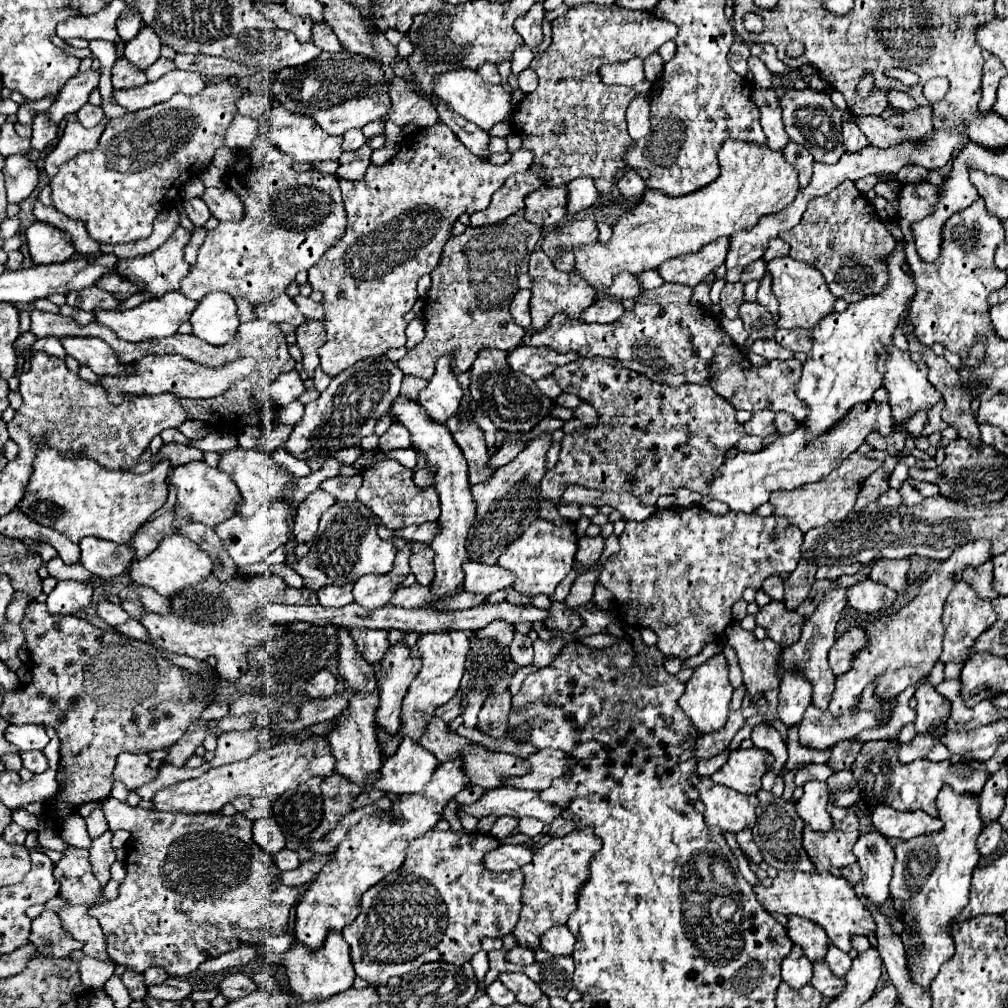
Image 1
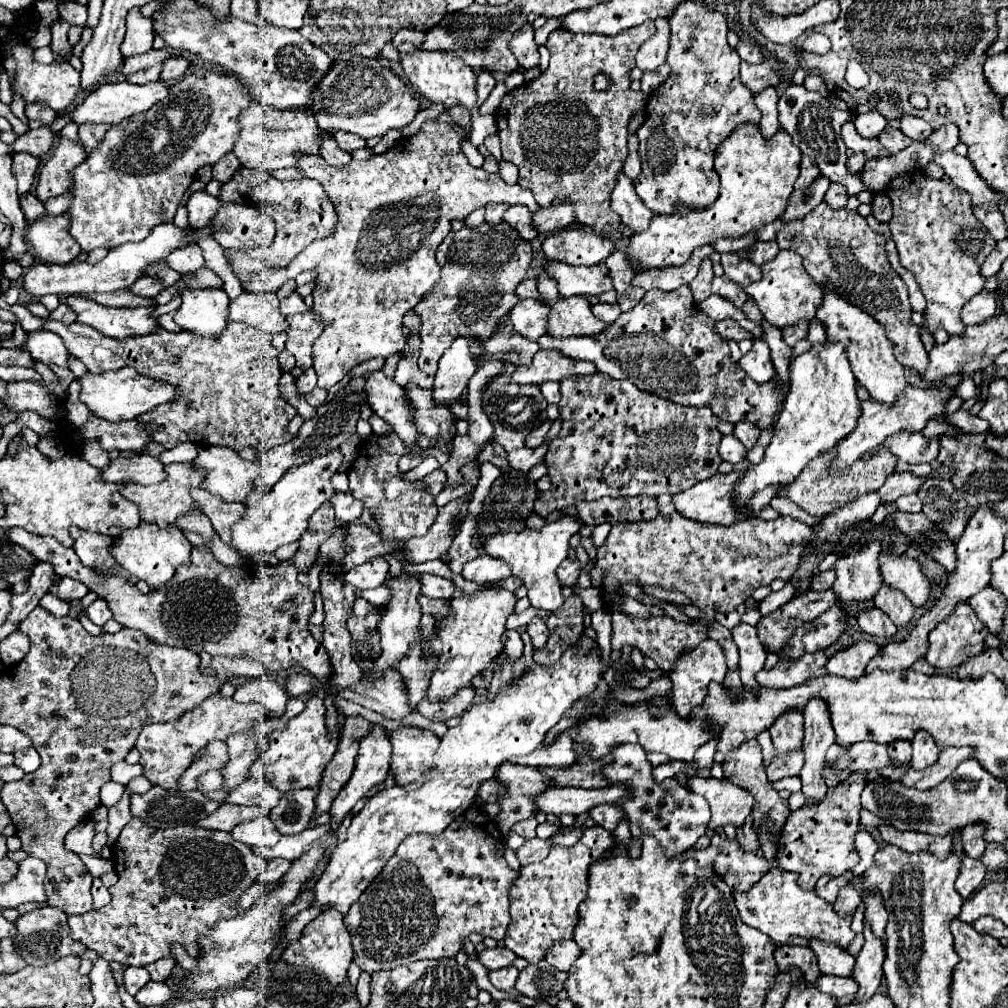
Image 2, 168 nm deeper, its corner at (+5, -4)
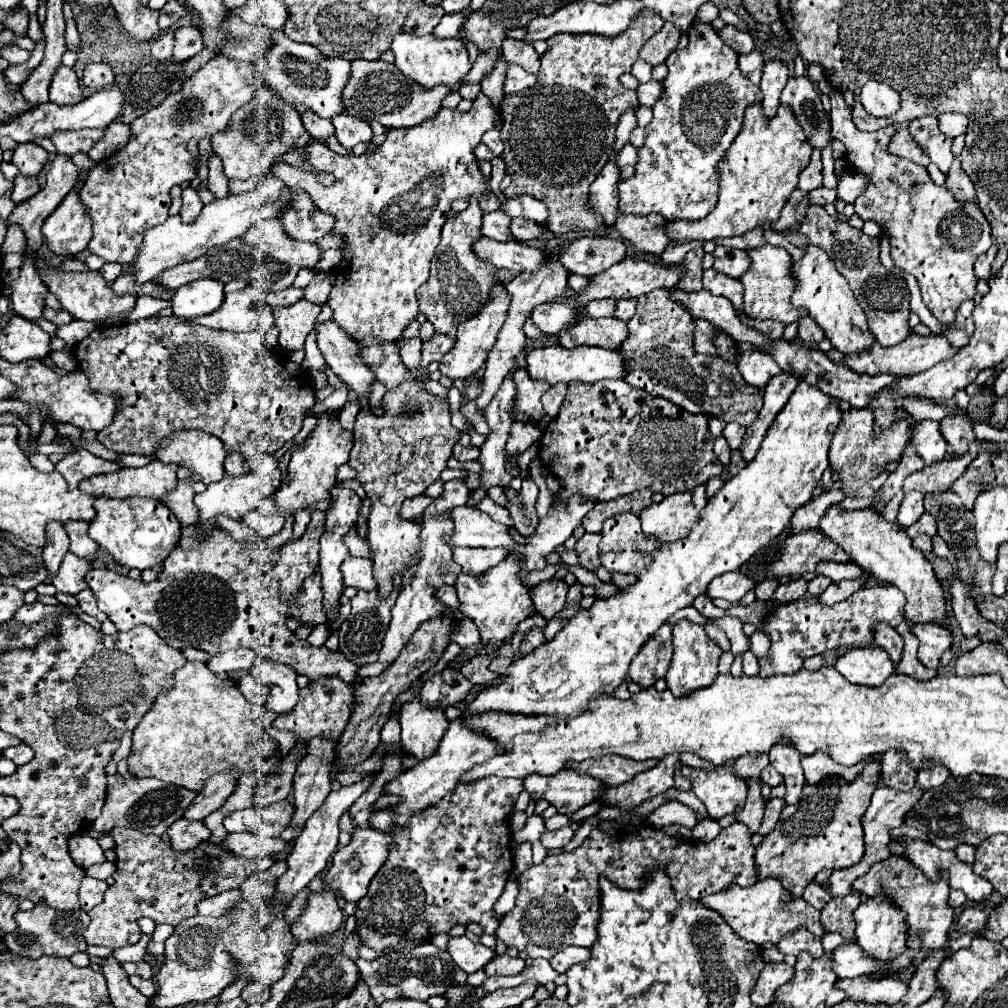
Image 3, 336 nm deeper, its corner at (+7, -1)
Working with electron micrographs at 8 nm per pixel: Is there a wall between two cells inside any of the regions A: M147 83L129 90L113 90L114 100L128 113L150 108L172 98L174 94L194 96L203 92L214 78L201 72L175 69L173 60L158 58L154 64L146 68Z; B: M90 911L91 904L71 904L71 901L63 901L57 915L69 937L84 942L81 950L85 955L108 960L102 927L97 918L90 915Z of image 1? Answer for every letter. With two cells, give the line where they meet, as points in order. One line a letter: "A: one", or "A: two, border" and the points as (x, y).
A: two, border (175, 69), (167, 71), (153, 81), (147, 82)
B: one

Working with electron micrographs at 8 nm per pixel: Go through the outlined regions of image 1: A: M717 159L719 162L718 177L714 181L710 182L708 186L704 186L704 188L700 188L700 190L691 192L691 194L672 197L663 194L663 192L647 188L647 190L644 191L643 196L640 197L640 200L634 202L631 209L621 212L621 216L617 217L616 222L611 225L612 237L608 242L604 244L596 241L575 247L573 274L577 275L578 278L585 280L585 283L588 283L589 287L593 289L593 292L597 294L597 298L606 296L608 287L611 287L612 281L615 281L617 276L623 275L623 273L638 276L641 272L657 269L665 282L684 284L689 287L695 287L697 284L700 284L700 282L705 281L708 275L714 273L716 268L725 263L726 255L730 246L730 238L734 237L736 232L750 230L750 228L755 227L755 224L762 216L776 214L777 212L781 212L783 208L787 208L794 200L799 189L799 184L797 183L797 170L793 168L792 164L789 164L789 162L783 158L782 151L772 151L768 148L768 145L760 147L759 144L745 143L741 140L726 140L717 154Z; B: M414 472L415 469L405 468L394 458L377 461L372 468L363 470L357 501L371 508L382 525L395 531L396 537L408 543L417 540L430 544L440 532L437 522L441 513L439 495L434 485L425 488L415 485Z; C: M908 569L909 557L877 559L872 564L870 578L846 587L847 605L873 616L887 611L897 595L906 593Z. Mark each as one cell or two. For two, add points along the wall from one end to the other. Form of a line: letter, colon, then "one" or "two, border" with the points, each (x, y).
A: two, border (729, 238), (721, 236), (714, 241), (705, 243), (697, 251), (671, 257), (656, 268)
B: two, border (436, 521), (430, 520), (394, 530)
C: two, border (870, 578), (885, 583), (897, 594)

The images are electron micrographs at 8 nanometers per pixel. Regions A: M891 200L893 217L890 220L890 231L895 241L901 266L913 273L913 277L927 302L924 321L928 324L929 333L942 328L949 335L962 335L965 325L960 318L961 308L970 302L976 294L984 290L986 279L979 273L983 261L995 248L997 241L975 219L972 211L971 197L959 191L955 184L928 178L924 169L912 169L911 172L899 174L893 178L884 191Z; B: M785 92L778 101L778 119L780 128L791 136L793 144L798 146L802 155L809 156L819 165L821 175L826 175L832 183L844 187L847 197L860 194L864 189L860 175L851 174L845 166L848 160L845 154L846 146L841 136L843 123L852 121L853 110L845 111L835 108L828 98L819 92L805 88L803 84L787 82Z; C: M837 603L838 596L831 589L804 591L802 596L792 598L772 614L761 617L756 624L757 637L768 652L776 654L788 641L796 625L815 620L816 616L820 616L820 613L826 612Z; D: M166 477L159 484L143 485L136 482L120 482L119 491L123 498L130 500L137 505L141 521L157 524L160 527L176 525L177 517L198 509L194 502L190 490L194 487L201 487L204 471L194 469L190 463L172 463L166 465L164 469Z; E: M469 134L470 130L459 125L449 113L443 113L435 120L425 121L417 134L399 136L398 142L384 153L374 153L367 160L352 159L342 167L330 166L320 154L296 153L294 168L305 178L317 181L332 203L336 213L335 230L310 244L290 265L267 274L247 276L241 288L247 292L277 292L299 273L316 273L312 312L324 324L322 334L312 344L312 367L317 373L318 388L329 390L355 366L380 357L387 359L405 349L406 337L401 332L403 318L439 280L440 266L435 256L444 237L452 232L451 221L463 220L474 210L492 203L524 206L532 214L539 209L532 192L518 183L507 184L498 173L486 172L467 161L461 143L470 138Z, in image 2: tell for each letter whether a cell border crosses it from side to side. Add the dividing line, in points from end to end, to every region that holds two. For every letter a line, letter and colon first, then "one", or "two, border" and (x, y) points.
A: one
B: one
C: one
D: one
E: one

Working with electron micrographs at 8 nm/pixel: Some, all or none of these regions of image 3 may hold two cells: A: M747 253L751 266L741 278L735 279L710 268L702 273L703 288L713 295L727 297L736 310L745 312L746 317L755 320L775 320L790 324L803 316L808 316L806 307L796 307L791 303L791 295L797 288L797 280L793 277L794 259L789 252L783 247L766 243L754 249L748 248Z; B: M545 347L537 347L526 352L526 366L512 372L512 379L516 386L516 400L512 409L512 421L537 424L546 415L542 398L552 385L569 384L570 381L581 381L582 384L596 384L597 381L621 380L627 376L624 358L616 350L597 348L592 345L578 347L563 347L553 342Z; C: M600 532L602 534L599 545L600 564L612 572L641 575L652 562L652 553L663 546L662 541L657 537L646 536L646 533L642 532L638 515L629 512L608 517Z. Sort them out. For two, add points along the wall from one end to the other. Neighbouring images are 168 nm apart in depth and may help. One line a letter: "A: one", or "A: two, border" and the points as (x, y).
A: two, border (739, 279), (743, 288), (742, 310)
B: two, border (524, 367), (526, 372), (535, 380), (541, 380), (551, 385)
C: one

